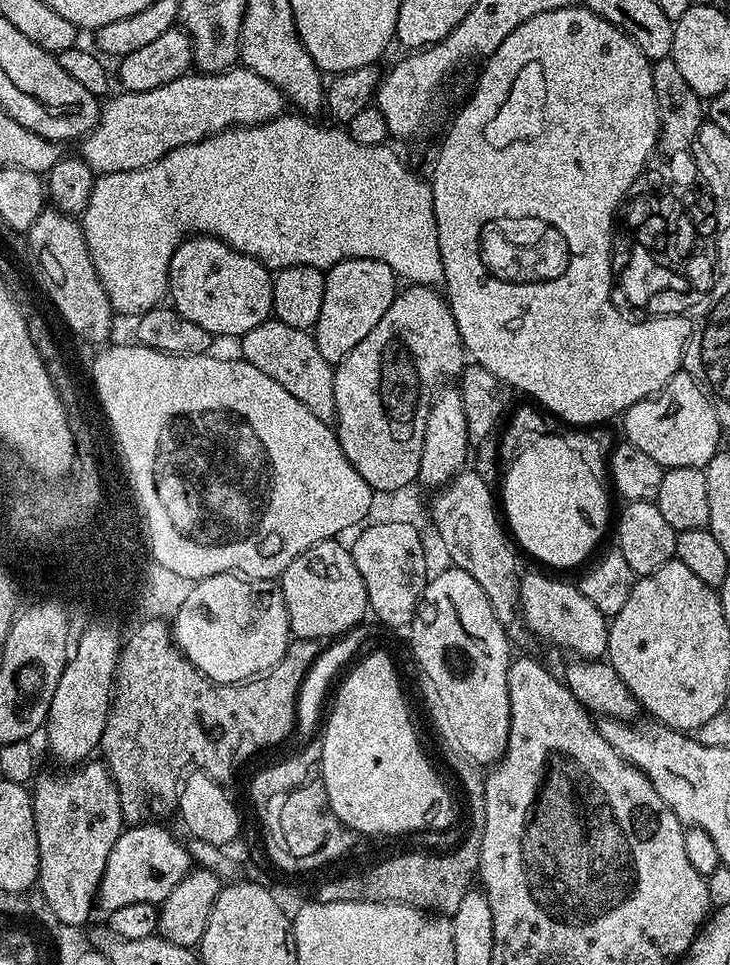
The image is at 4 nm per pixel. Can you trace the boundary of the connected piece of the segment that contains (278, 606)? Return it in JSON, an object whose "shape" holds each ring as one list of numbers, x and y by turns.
{"shape":[[223,572,196,581,177,614,171,617,170,631,176,647,203,676,219,684,239,684,269,672,290,647,288,615,284,595,276,580,254,580,235,572]]}

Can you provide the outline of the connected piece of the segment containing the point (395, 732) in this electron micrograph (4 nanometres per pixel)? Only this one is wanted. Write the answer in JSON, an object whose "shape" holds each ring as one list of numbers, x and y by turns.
{"shape":[[372,652,342,680,332,704,332,713,327,713,318,740,320,776,334,815,353,833,365,832,368,836,400,836,403,832,436,832,439,828,450,827,456,808,443,778,436,773,435,766,428,761,420,745,420,736,412,725,412,716,400,689,395,662,384,652]]}

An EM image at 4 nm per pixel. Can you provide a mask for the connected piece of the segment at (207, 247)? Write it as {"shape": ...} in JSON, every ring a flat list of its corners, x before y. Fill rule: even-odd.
{"shape":[[196,234,182,241,178,250,174,250,174,258,170,258,168,296,171,307,182,314,182,318,190,318,190,322,202,326,202,330,206,330,214,338,239,338,246,334,246,330,254,330,254,326,272,316,272,278,273,273,269,268,254,257,234,250,214,236]]}

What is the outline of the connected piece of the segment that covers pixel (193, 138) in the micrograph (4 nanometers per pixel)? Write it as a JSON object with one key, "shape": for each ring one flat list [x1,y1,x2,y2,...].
{"shape":[[233,66,224,72,192,75,166,82,166,86,158,86,158,90,121,91,120,96,113,95,107,101,109,104,101,107,98,122,79,141,80,159,97,174,138,170,158,162,178,146,204,140,227,128,264,124,285,111,284,95,249,68]]}

